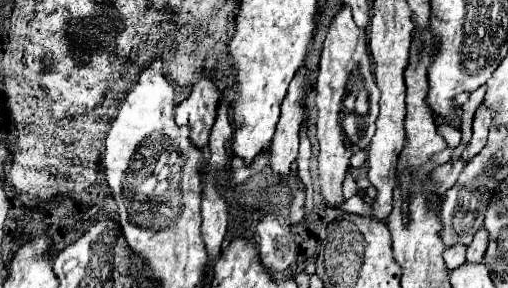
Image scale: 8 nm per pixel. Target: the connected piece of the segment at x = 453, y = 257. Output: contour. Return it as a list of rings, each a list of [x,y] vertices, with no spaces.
[[[456,245],[454,249],[446,249],[446,251],[444,251],[442,257],[444,257],[444,263],[446,263],[448,271],[454,271],[456,267],[464,265],[464,261],[466,261],[464,253],[466,253],[466,249],[462,249],[462,245]]]

